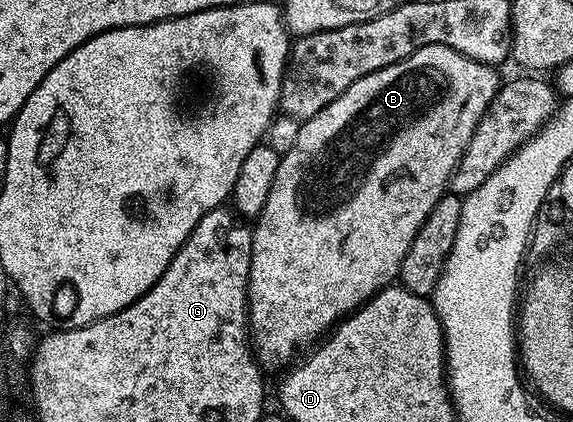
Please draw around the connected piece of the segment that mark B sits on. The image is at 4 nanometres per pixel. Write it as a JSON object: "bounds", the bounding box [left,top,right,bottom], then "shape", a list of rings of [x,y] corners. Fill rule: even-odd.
{"bounds":[248,44,502,369],"shape":[[[427,44],[402,62],[394,62],[382,70],[374,70],[374,74],[366,74],[358,78],[358,82],[354,82],[354,86],[338,94],[338,98],[334,98],[330,106],[318,110],[314,118],[301,123],[294,146],[290,146],[290,150],[286,150],[286,154],[281,156],[278,162],[278,174],[274,174],[270,195],[266,197],[266,206],[262,206],[262,210],[254,217],[254,223],[251,225],[252,257],[248,275],[248,331],[256,362],[261,369],[280,367],[283,369],[291,365],[301,355],[300,348],[311,349],[344,317],[361,308],[374,294],[397,283],[402,258],[406,258],[406,250],[410,250],[410,242],[414,242],[430,210],[434,210],[436,203],[448,192],[448,183],[454,174],[457,162],[462,158],[474,130],[480,124],[480,119],[484,117],[490,102],[500,89],[502,76],[496,72],[499,71],[493,65],[483,64],[474,58],[466,58],[466,54],[458,54],[458,50],[450,46]]]}

